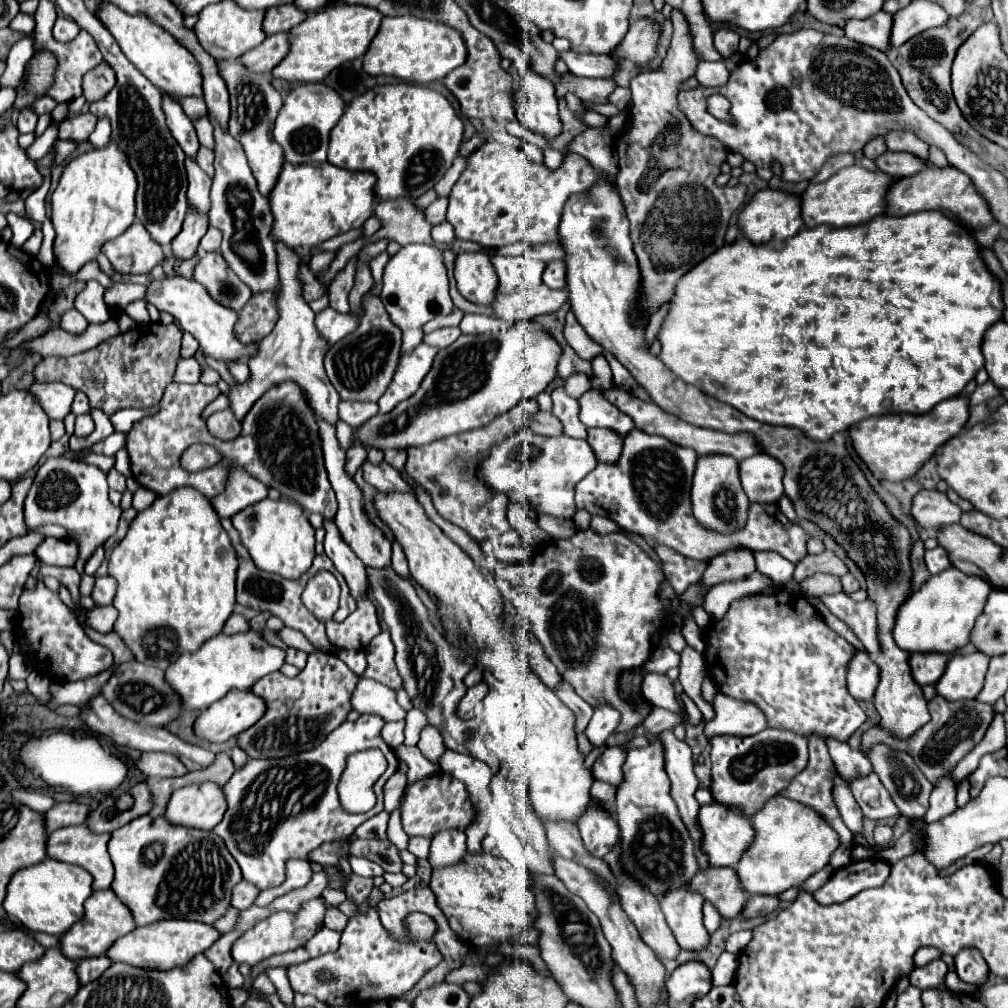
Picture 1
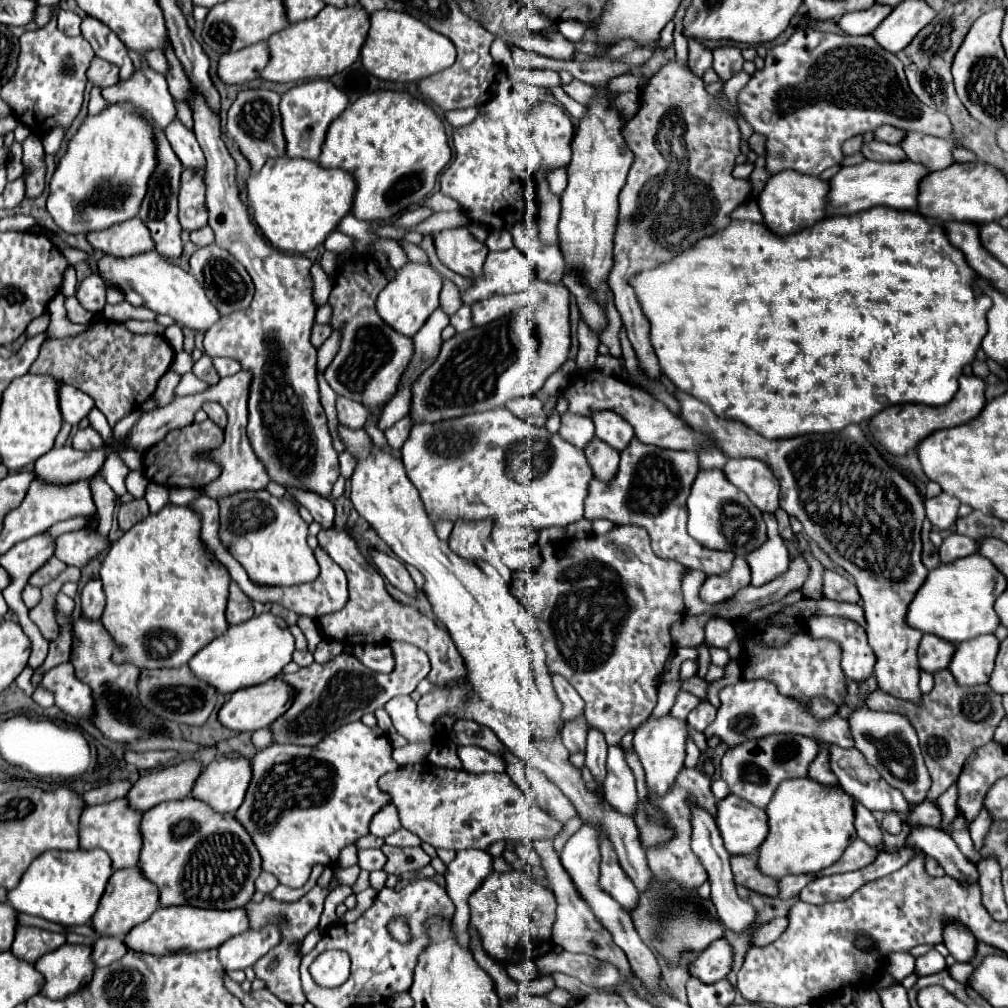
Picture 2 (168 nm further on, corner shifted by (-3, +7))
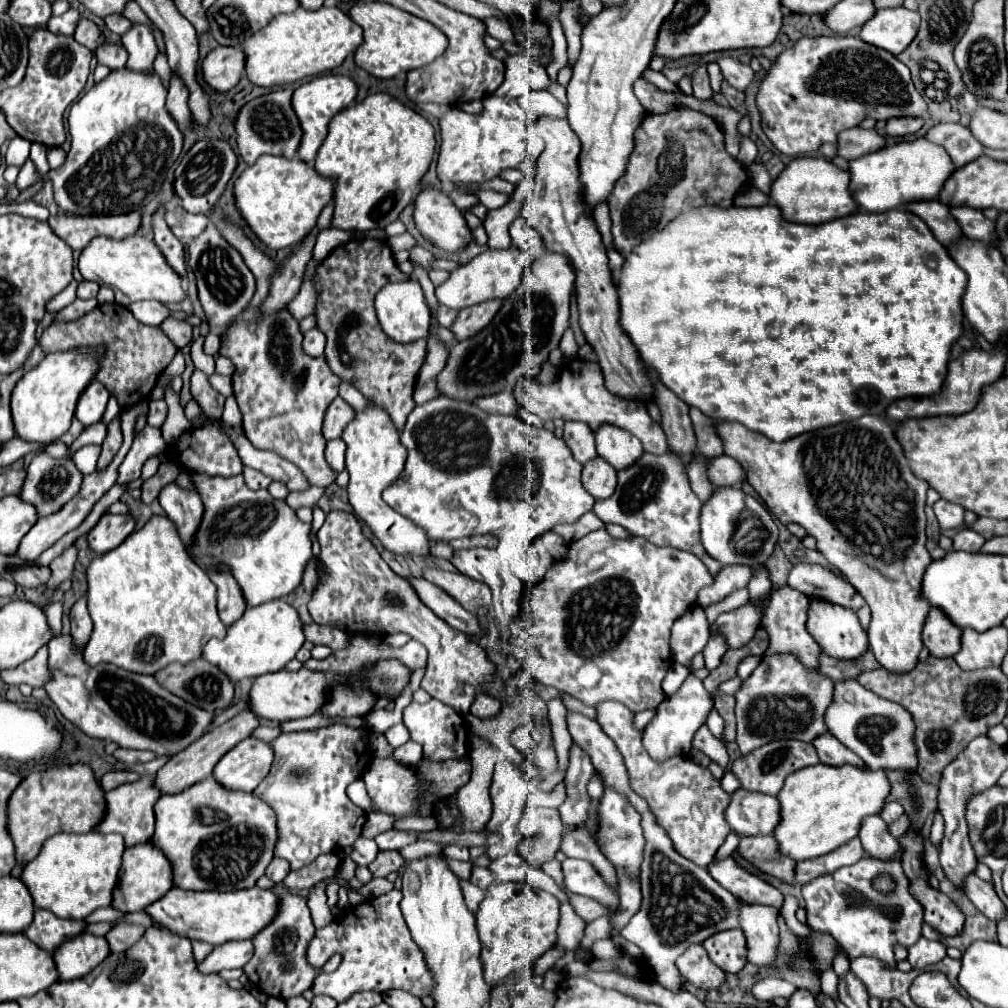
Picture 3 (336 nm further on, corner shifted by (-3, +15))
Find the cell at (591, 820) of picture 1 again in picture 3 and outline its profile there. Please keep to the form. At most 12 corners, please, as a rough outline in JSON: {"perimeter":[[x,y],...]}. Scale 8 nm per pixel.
{"perimeter":[[565,859],[565,887],[609,911],[619,895],[589,861]]}

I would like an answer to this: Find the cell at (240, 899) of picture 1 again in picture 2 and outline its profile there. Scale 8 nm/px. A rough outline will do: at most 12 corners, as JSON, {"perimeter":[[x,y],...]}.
{"perimeter":[[261,873],[255,881],[257,891],[271,893],[275,889],[275,875]]}

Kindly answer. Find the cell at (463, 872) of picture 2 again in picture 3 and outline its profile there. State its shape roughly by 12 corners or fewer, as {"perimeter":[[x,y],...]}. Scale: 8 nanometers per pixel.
{"perimeter":[[473,865],[469,879],[481,889],[495,881],[487,867]]}

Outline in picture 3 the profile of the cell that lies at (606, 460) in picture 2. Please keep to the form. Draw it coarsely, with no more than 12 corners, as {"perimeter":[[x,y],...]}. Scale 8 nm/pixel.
{"perimeter":[[595,457],[583,465],[583,487],[605,499],[617,487],[613,465]]}

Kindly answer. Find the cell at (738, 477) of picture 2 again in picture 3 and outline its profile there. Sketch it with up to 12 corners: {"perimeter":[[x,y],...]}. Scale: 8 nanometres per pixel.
{"perimeter":[[721,455],[709,463],[713,485],[747,481],[747,469],[733,457]]}

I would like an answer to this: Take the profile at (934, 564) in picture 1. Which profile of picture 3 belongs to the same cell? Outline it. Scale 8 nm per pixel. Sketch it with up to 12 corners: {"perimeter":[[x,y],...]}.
{"perimeter":[[971,529],[953,537],[953,549],[981,551],[985,539]]}

